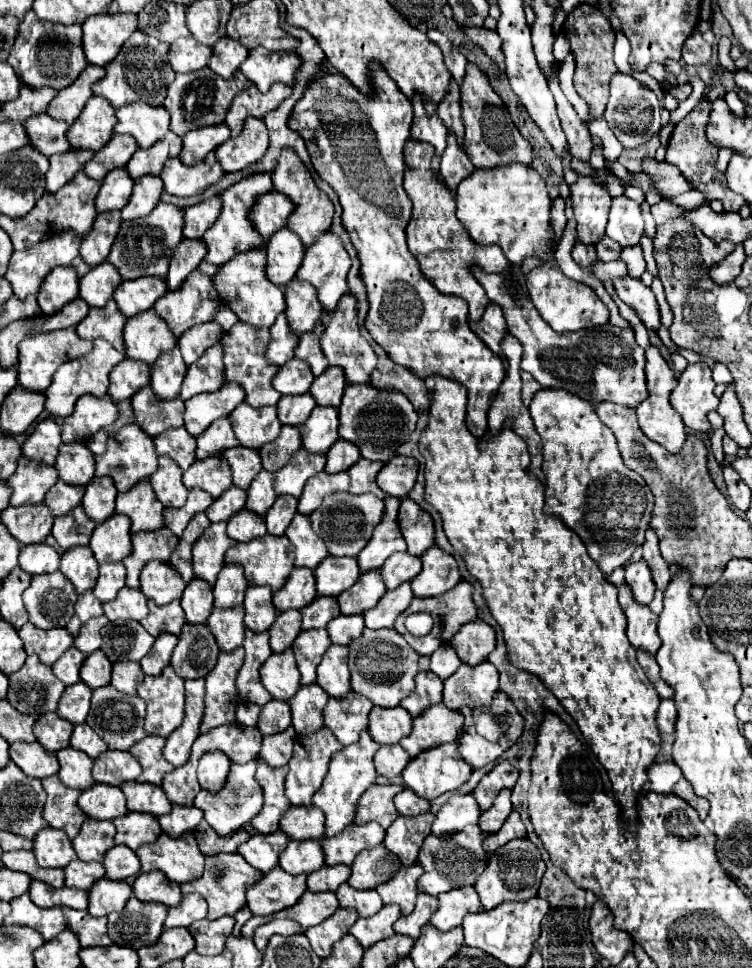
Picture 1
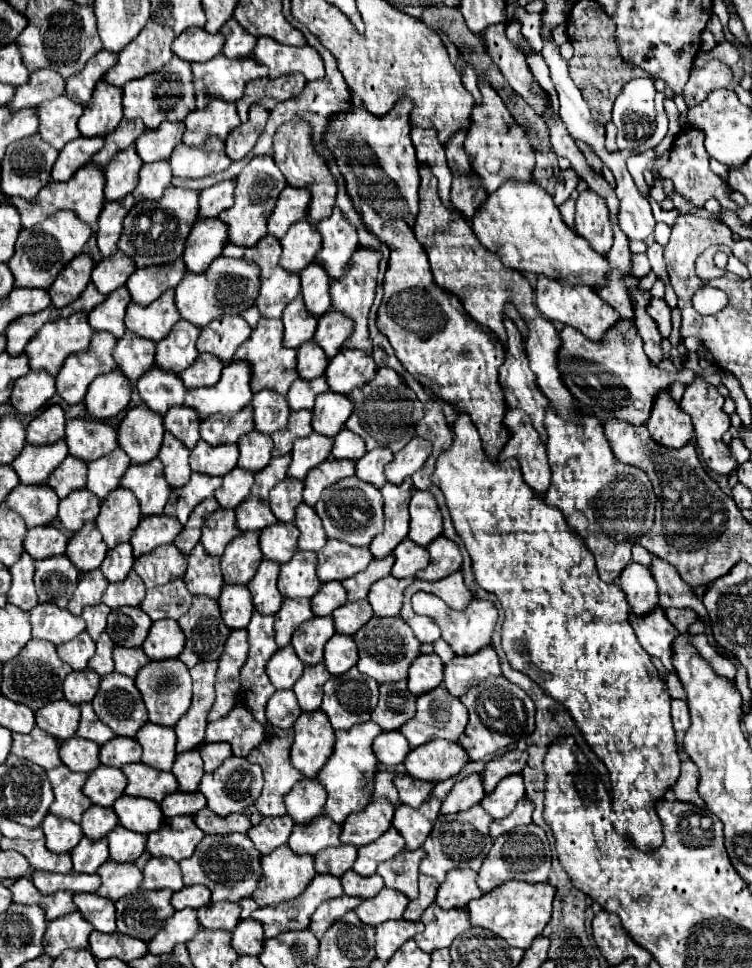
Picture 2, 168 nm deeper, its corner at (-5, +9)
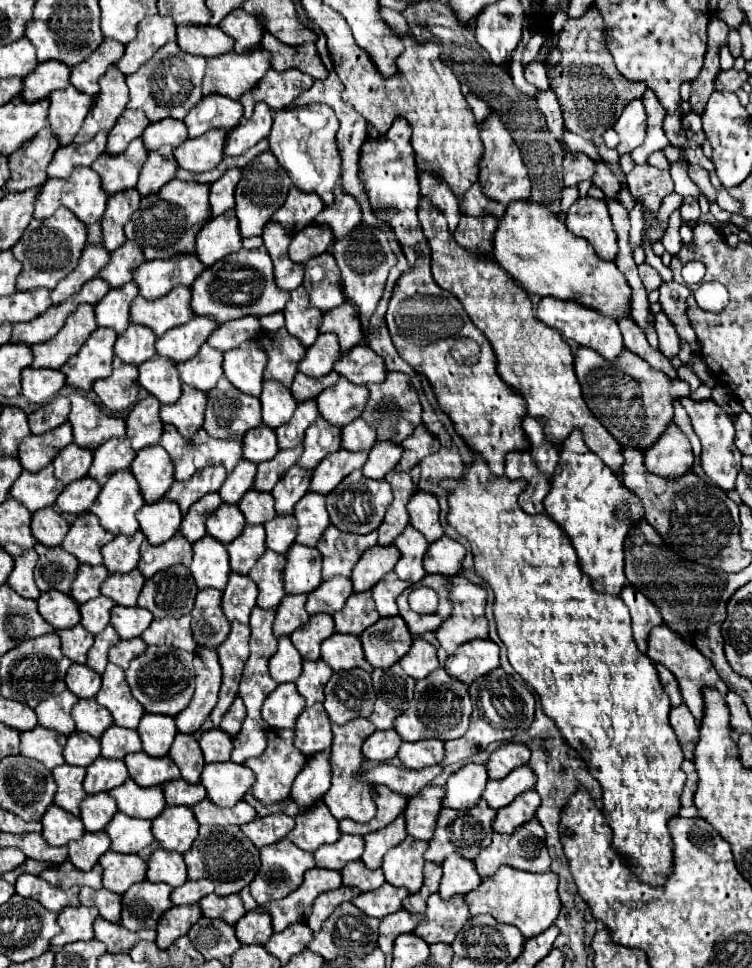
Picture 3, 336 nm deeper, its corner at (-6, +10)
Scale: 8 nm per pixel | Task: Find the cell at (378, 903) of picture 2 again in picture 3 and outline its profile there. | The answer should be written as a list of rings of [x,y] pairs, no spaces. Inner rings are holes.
[[[382,884],[378,890],[372,892],[362,892],[358,894],[352,902],[358,906],[364,914],[370,914],[378,920],[382,920],[388,914],[394,914],[402,910],[402,900],[408,896],[404,888],[396,888],[392,884]]]

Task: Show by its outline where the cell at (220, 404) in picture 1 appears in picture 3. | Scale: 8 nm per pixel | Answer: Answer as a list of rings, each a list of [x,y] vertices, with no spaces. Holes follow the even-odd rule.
[[[250,340],[224,352],[224,374],[234,388],[242,390],[244,394],[258,396],[262,390],[262,372],[266,362],[266,352],[254,340]]]

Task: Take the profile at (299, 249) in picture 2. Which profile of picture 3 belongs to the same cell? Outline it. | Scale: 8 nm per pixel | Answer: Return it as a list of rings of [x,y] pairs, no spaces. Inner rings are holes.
[[[310,224],[292,236],[288,258],[296,264],[306,264],[310,258],[326,252],[332,242],[334,238],[330,228],[326,228],[324,224]]]

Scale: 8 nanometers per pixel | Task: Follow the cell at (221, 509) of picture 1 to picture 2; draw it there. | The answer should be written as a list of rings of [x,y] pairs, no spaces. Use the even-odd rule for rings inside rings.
[[[235,467],[233,471],[229,471],[229,475],[223,477],[223,485],[215,491],[215,499],[221,507],[237,507],[227,503],[241,503],[251,493],[251,485],[253,485],[253,473]]]

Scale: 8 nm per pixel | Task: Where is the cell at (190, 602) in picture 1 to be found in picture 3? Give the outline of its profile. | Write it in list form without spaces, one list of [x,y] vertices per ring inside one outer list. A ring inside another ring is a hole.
[[[212,536],[198,540],[196,544],[192,544],[192,548],[194,548],[194,560],[190,566],[190,574],[196,586],[200,590],[202,588],[224,590],[230,574],[226,548]]]

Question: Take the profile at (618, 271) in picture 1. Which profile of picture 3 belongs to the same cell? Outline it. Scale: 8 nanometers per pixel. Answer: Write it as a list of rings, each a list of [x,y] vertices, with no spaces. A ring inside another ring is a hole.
[[[640,264],[638,266],[638,272],[640,272],[640,278],[642,278],[642,284],[646,286],[646,290],[648,292],[652,292],[652,290],[656,290],[660,284],[662,284],[662,278],[660,278],[660,274],[650,266],[650,264]]]

